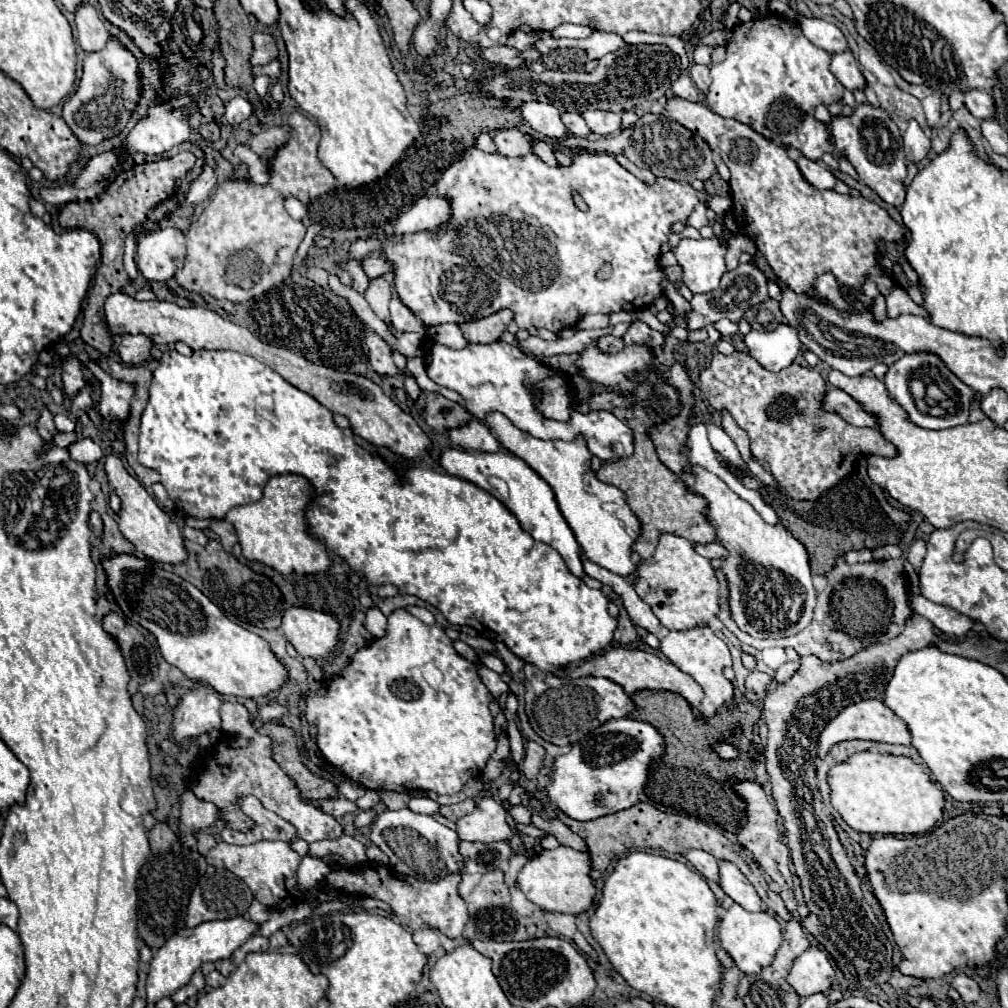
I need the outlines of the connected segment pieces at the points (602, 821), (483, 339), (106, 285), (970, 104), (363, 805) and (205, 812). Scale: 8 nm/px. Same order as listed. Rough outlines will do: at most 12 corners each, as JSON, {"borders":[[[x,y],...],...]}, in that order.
{"borders":[[[651,803],[575,821],[557,817],[587,843],[607,871],[629,849],[691,849],[735,863],[785,921],[749,851],[707,823]],[[509,309],[461,325],[469,343],[493,343],[507,331]],[[193,153],[121,171],[97,201],[65,203],[63,229],[101,243],[81,339],[109,355],[103,305],[129,281],[125,237],[177,191]],[[987,91],[965,93],[977,119],[995,119],[995,101]],[[367,790],[356,800],[361,810],[373,809],[381,801],[379,794]],[[191,791],[181,797],[179,841],[197,845],[195,833],[217,819],[213,803]]]}

